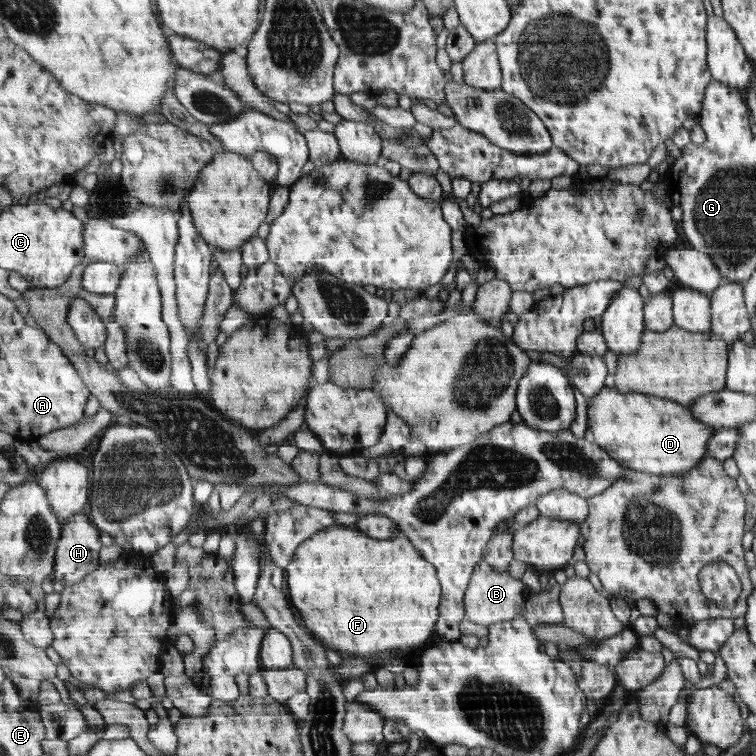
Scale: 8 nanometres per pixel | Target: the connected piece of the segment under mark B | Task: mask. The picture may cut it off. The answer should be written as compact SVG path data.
M483 560L477 564L464 597L466 616L476 626L483 625L491 629L497 623L523 616L524 603L530 594L527 586L521 580L511 578L508 570L495 571L487 561Z

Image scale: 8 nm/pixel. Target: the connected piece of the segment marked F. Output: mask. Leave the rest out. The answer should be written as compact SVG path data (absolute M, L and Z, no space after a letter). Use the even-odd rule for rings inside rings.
M333 525L332 527L329 527L325 530L319 531L315 533L311 538L307 539L299 548L297 549L297 552L295 553L295 556L293 557L293 561L288 565L288 567L285 569L286 576L287 576L287 585L289 589L289 598L291 598L290 602L297 608L297 612L299 612L299 616L303 618L303 626L319 640L319 642L323 642L323 638L325 638L325 644L327 646L333 646L335 650L343 650L343 652L353 652L353 657L355 654L361 654L363 657L369 656L369 654L375 654L375 652L385 652L385 650L393 650L393 648L413 648L417 649L425 643L431 635L436 633L436 627L438 626L438 622L440 619L440 606L442 605L442 583L439 581L439 572L436 570L436 567L433 563L428 562L427 559L417 550L417 546L413 544L406 536L399 535L395 539L389 539L389 540L383 540L383 539L376 539L371 537L368 534L365 534L363 531L359 531L357 528L349 529L345 526L337 526Z

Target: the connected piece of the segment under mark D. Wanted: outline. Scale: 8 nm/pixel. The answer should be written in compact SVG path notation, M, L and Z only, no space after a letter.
M603 388L597 396L586 400L587 426L591 431L591 440L605 449L615 460L624 467L643 471L654 475L677 475L677 473L689 472L699 462L707 457L709 440L715 434L715 427L699 421L690 405L684 405L667 398L659 398L653 395L629 392L621 394L616 388Z

